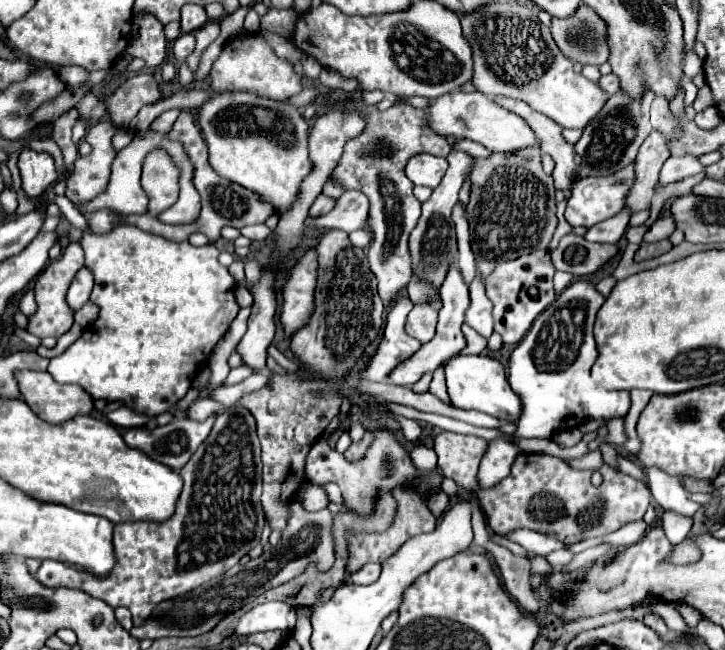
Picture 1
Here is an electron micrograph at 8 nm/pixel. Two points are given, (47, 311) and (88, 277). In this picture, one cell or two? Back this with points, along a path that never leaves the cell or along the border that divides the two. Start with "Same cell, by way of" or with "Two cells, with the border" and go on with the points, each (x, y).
Two cells, with the border (74, 312), (73, 308), (70, 308), (66, 296), (78, 270), (85, 265)

